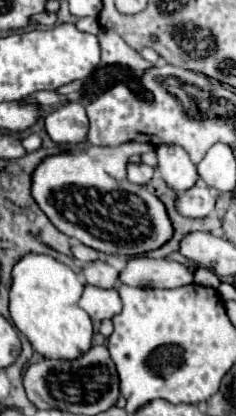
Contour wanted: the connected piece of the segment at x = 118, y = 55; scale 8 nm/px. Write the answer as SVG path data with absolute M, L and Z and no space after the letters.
M102 29L98 33L98 41L100 41L104 65L126 65L126 67L134 69L136 73L144 73L146 67L150 65L148 61L144 61L140 57L138 51L134 51L130 45L126 45L122 41L122 37L118 37L118 33L114 33L114 31Z

